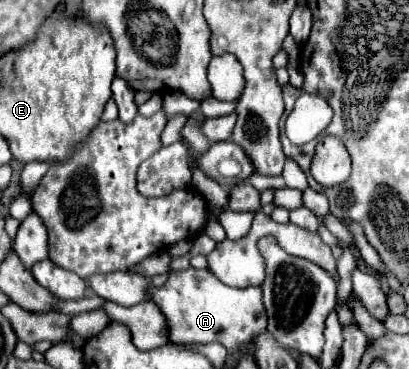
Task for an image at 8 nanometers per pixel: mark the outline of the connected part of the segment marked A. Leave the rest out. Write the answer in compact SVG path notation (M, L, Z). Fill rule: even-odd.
M187 268L185 272L169 274L169 280L155 290L149 290L151 300L163 308L173 342L219 342L229 352L241 352L259 330L267 330L267 314L261 300L261 288L231 288L215 278L211 270Z

